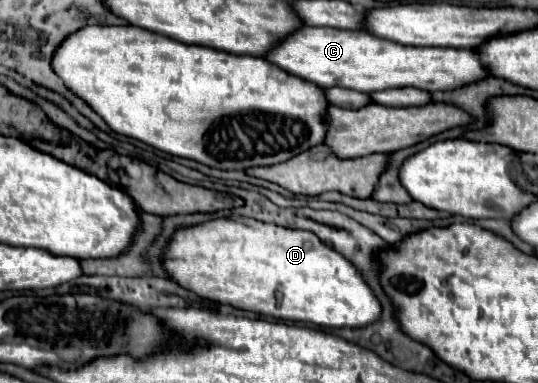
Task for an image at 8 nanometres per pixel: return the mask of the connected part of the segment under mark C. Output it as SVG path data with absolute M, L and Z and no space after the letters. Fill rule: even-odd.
M304 26L302 30L288 36L282 44L268 52L266 60L322 88L340 86L358 92L378 92L406 86L426 92L446 92L490 78L482 66L478 68L478 58L474 58L474 54L464 48L402 46L398 42L394 44L374 38L374 34L362 30L334 30L314 26Z

